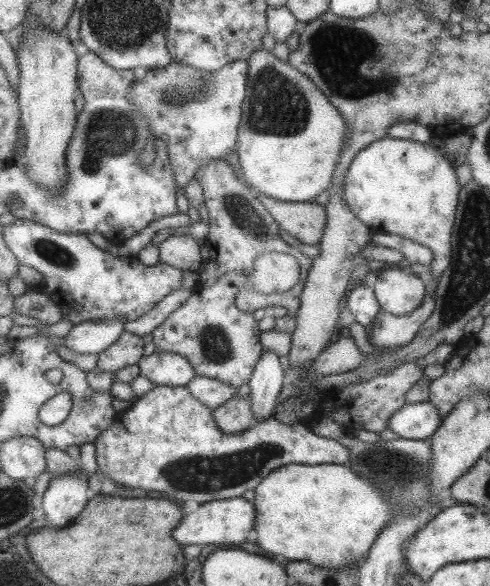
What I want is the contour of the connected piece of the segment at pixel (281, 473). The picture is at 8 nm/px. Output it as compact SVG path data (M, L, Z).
M288 464L265 476L254 488L253 506L255 519L253 529L256 543L276 559L285 561L308 561L317 567L343 569L362 561L379 535L379 531L393 519L393 504L381 495L381 490L371 482L359 478L349 467L341 464L317 466Z

